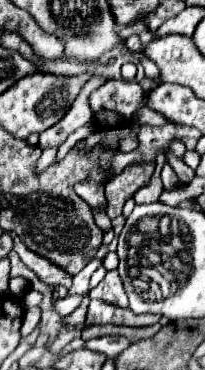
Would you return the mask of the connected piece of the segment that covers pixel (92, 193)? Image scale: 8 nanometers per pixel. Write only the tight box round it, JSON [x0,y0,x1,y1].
[74,181,107,212]

